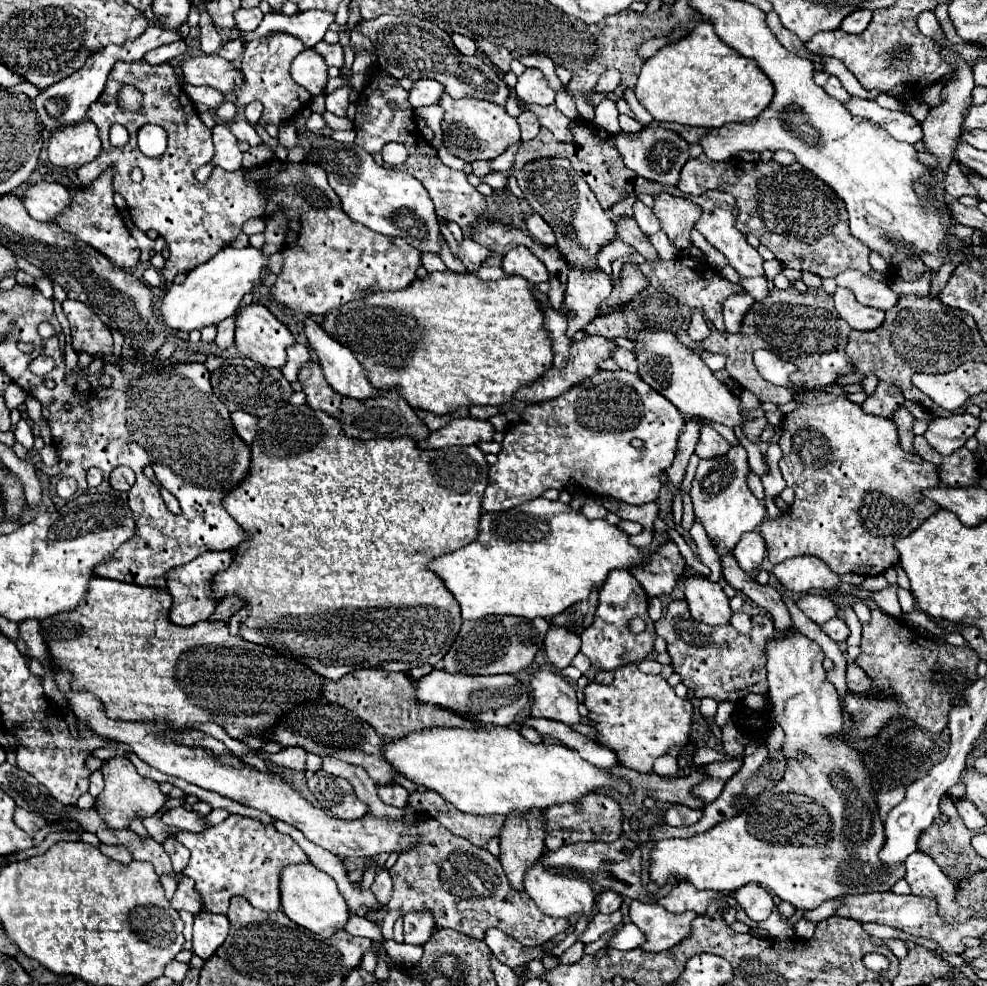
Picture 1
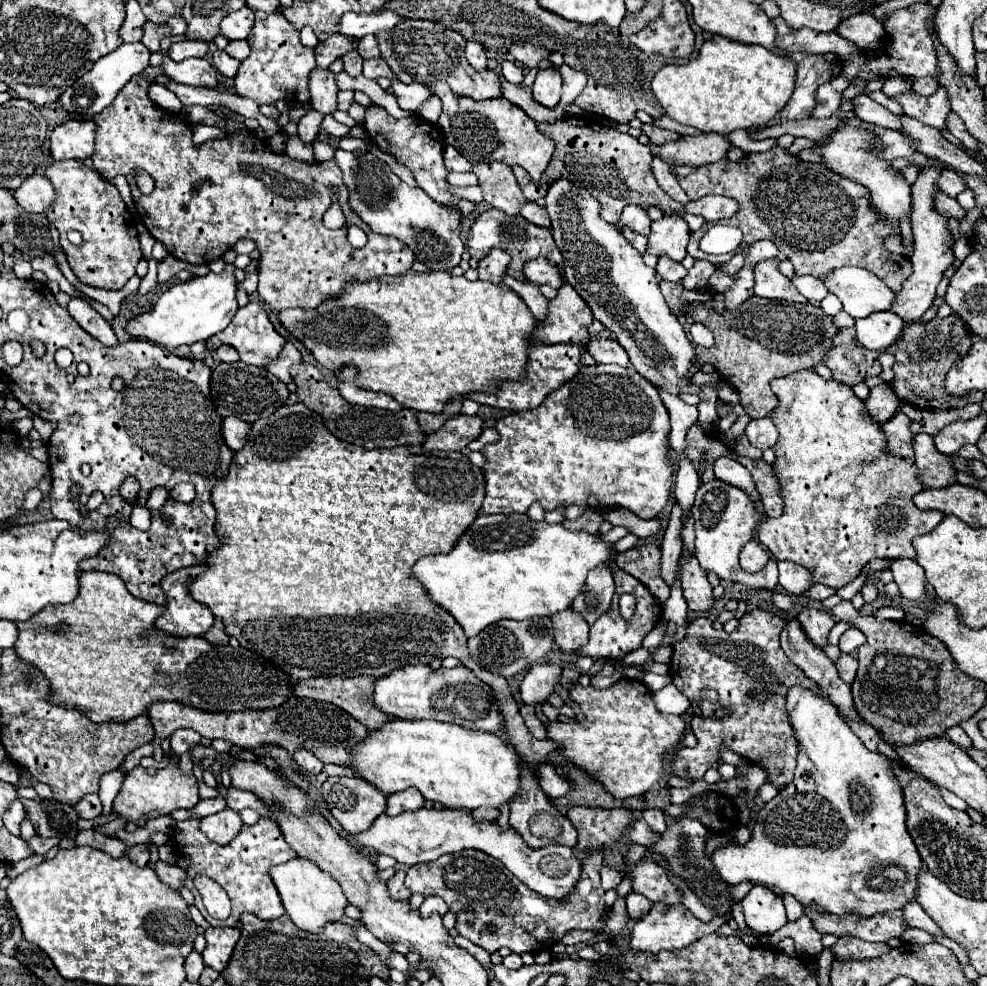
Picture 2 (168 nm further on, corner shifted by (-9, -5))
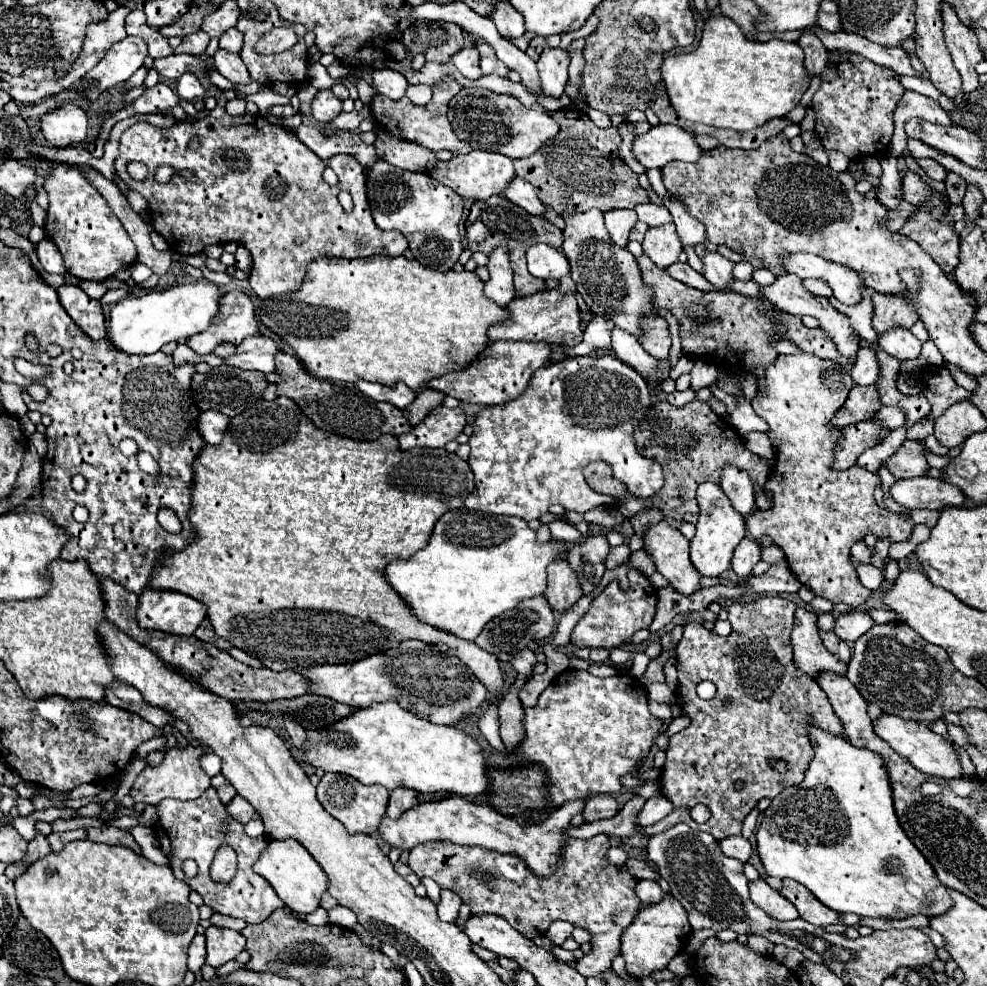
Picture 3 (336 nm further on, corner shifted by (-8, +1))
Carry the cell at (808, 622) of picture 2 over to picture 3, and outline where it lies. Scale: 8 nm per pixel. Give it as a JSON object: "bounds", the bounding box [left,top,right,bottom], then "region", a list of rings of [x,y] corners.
{"bounds":[790,609,848,679],"region":[[[796,609],[794,627],[790,633],[790,645],[794,653],[794,665],[812,679],[816,679],[824,671],[844,675],[848,669],[844,661],[830,655],[822,645],[816,627],[816,613],[810,609]]]}

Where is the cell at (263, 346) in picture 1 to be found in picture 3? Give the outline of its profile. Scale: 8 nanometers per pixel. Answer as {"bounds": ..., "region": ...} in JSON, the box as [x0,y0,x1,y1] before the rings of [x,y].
{"bounds":[186,291,258,355],"region":[[[230,291],[220,297],[218,313],[214,315],[210,327],[204,333],[188,337],[186,345],[198,355],[212,353],[218,343],[230,341],[238,345],[244,337],[258,335],[258,323],[254,315],[254,305],[242,291]]]}

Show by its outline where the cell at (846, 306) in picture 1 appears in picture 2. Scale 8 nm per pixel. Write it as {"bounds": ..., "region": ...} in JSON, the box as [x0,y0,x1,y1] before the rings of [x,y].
{"bounds":[855,311,905,351],"region":[[[893,311],[871,313],[869,317],[855,319],[857,341],[865,349],[885,351],[889,345],[893,345],[899,339],[903,325],[905,325],[903,319]]]}

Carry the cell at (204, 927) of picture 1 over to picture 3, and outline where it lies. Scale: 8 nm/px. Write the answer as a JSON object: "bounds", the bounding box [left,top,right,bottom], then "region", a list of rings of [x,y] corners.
{"bounds":[206,927,246,969],"region":[[[208,927],[206,929],[206,963],[214,969],[222,967],[224,963],[236,959],[240,951],[244,951],[246,939],[232,929],[220,929],[220,927]]]}

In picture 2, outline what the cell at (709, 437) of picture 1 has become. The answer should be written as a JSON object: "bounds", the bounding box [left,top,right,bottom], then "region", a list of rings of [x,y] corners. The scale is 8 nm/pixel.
{"bounds":[713,457,759,501],"region":[[[719,457],[713,463],[713,469],[715,469],[717,479],[723,479],[723,481],[735,485],[735,487],[743,487],[743,491],[747,491],[753,501],[759,501],[759,493],[755,489],[751,473],[741,463],[737,463],[731,457]]]}

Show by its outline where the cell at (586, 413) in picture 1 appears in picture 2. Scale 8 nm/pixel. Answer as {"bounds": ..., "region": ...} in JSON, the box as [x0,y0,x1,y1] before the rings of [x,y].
{"bounds":[479,367,675,519],"region":[[[581,367],[575,379],[553,391],[539,407],[499,419],[495,429],[501,435],[499,443],[481,449],[487,457],[483,467],[487,495],[479,509],[481,515],[527,513],[529,505],[539,501],[545,511],[557,505],[587,505],[591,509],[623,507],[641,519],[653,519],[669,501],[675,481],[675,465],[669,449],[669,411],[657,387],[643,379],[633,367]]]}

